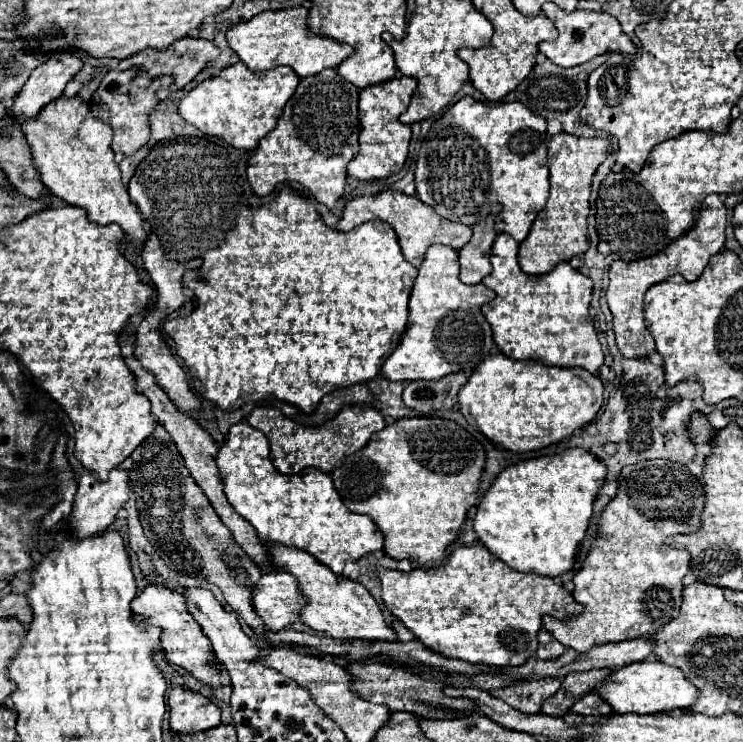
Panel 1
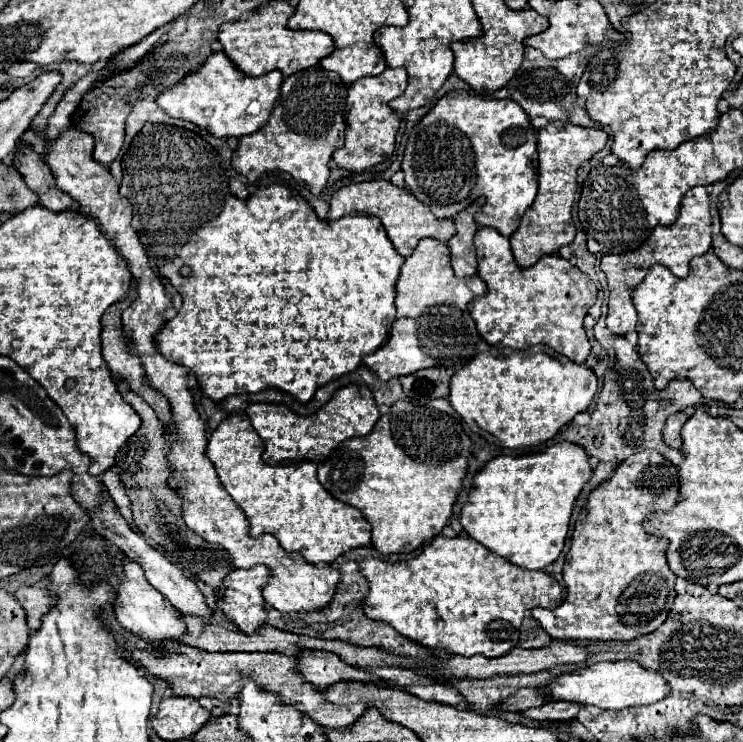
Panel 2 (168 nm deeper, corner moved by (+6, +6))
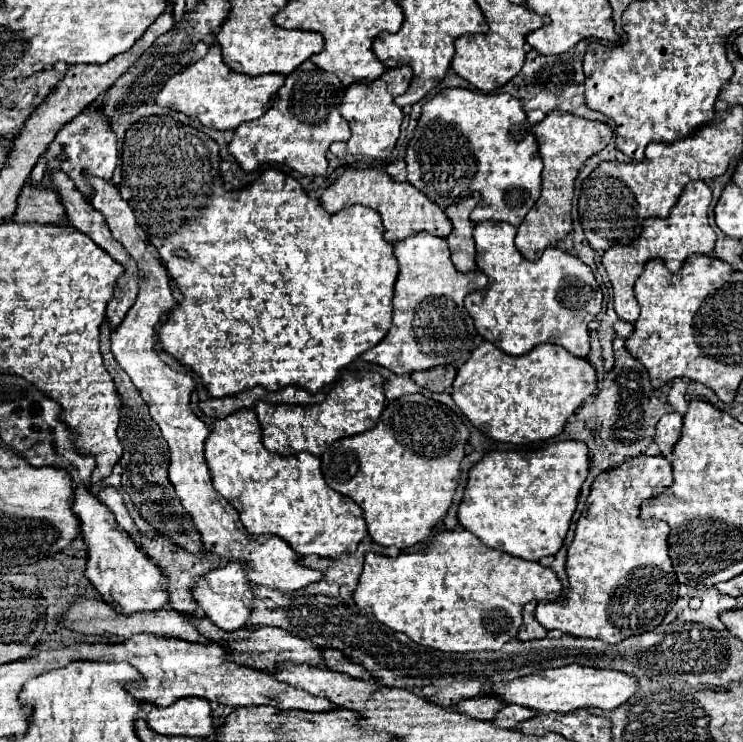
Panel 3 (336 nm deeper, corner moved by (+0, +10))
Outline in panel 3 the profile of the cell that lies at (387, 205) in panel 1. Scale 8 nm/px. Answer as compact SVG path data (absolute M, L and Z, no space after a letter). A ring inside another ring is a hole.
M350 170L344 172L332 186L328 186L322 194L322 206L326 212L338 212L342 208L364 204L374 208L382 216L384 224L384 238L390 244L398 244L400 240L406 240L408 236L414 236L418 232L430 232L434 236L446 238L452 230L450 218L444 214L442 208L438 208L428 196L418 192L408 182L396 182L386 172L380 170Z

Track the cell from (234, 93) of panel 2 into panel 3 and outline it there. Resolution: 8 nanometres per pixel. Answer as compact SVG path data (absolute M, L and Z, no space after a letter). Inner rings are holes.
M220 44L210 46L210 52L184 68L182 72L174 74L160 94L156 96L158 106L166 106L172 110L180 110L196 120L200 120L204 126L214 130L236 130L240 124L254 120L266 112L266 108L272 104L278 88L284 84L282 74L262 74L262 76L246 76L230 70L222 60Z

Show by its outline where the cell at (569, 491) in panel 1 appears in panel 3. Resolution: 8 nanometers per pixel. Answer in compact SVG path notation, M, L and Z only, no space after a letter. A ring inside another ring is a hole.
M578 440L550 442L540 450L492 451L470 470L464 500L458 508L458 520L468 532L478 536L480 542L490 548L534 562L544 556L554 556L562 548L568 534L578 492L588 476L588 466L588 448Z

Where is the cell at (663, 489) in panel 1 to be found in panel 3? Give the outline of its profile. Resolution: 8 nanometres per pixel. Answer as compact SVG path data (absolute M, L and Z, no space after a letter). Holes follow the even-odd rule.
M638 456L626 460L614 470L602 472L594 482L586 508L576 524L574 542L568 548L566 572L568 572L568 592L556 602L538 602L534 618L546 630L562 630L564 634L598 638L610 644L618 644L624 638L654 630L662 618L670 612L678 600L678 580L674 576L672 560L668 556L668 534L670 528L658 520L642 520L640 504L648 498L662 494L672 486L672 464L664 456Z

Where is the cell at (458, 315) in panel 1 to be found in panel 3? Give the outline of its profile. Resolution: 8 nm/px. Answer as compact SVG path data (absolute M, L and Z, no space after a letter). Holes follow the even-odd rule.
M414 234L410 240L396 244L394 254L400 264L400 272L394 290L392 328L386 338L366 350L362 358L366 362L380 364L394 374L410 374L440 364L452 364L454 368L462 366L480 342L474 320L464 308L464 298L474 292L474 288L482 288L486 284L486 276L480 272L458 272L450 260L446 240L434 234Z

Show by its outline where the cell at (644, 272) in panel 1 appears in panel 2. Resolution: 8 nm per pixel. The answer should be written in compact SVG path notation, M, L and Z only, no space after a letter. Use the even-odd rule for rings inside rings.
M696 186L684 194L684 200L680 204L680 216L670 226L660 226L652 230L652 236L636 250L624 252L624 254L606 254L600 260L600 268L608 278L610 298L608 298L608 316L606 326L618 334L624 336L626 332L636 328L636 308L630 300L630 292L644 280L648 268L652 264L666 266L674 276L686 276L688 264L694 256L706 254L712 246L710 236L710 204L708 204L708 192L704 186Z

